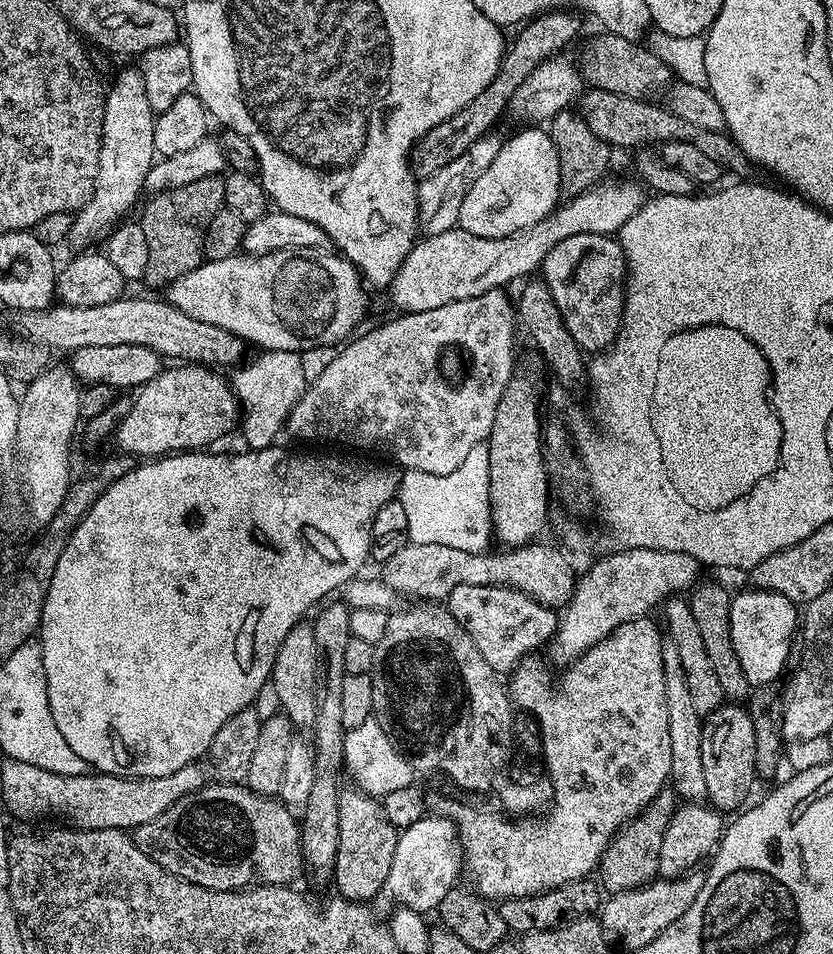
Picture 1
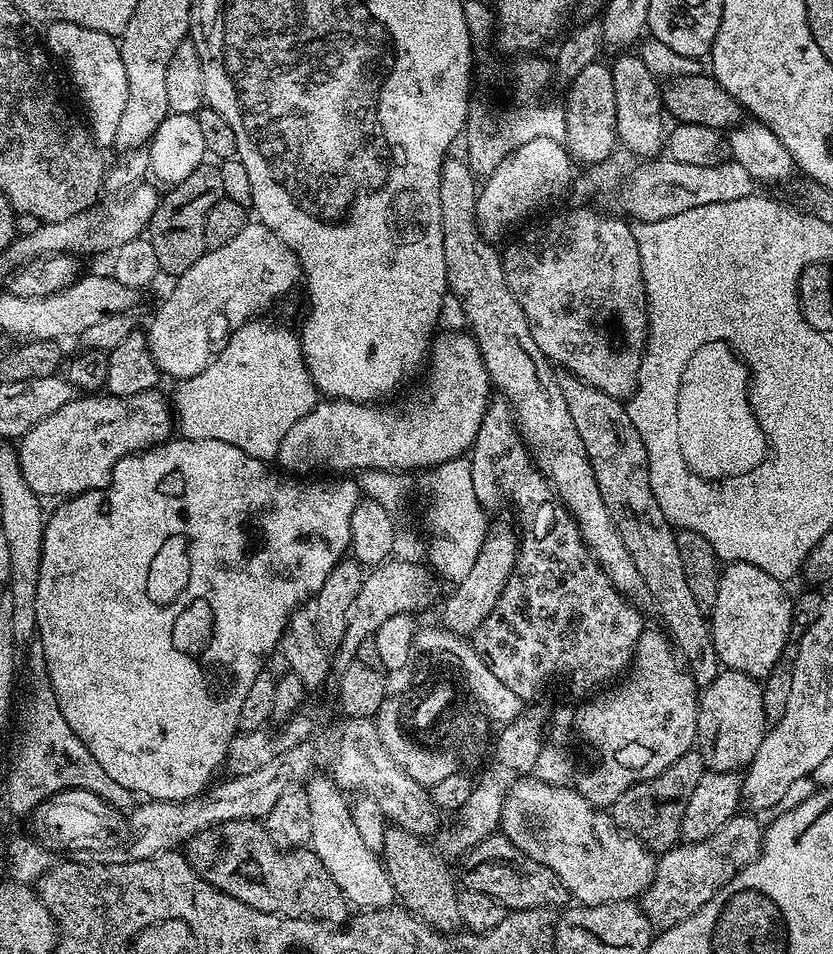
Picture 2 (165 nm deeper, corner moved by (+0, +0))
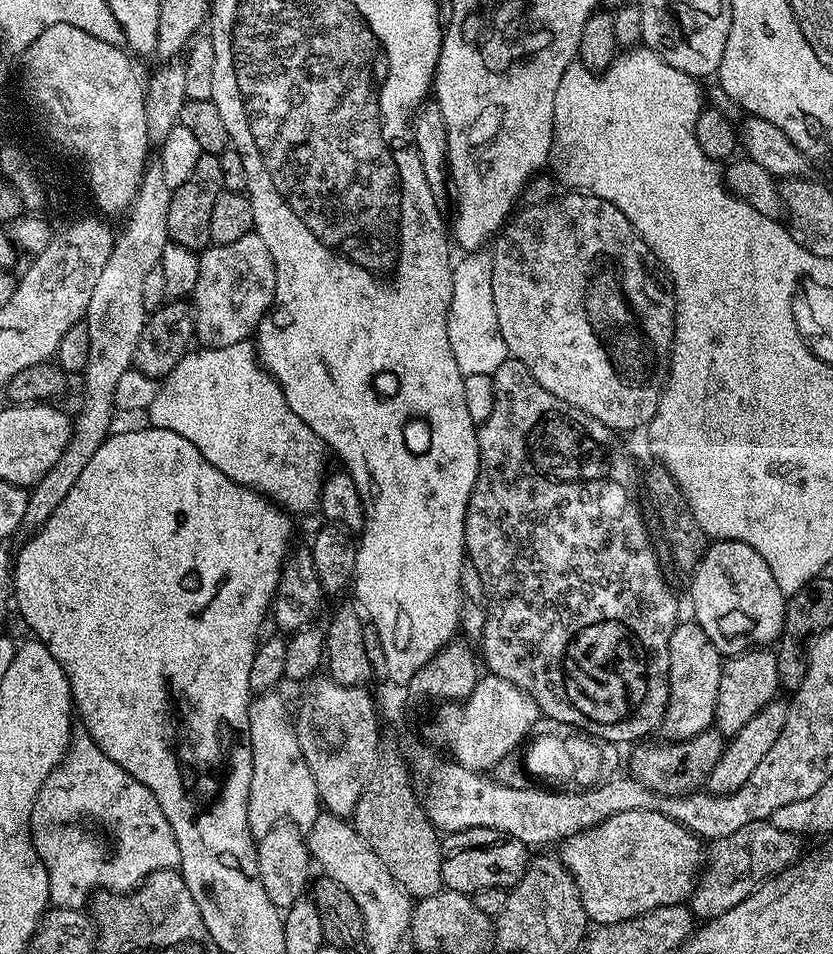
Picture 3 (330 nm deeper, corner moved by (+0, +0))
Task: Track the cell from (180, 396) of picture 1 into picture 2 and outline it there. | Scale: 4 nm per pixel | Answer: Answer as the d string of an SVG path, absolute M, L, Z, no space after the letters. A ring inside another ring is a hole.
M145 390L133 396L80 394L20 437L22 478L41 498L71 498L81 492L103 490L112 483L112 471L122 457L162 444L173 432L174 409L160 390Z

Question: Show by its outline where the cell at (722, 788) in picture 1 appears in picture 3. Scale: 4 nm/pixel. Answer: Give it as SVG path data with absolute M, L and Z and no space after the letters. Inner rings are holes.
M757 646L723 661L718 682L718 706L716 707L715 731L725 738L731 738L754 718L771 700L777 699L781 691L778 678L778 662L775 651Z

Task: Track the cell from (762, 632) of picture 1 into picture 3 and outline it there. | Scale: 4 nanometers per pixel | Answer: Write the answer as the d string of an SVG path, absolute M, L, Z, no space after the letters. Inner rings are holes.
M712 540L698 566L691 569L692 585L688 596L692 599L694 622L706 630L706 638L714 642L721 657L736 656L757 646L768 646L779 641L784 625L786 597L778 590L770 566L746 542Z

